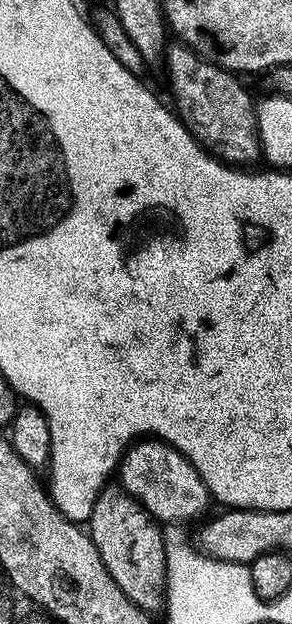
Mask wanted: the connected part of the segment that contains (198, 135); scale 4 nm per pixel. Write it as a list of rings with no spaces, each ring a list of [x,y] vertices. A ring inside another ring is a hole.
[[[174,42],[169,45],[164,56],[166,76],[170,79],[170,92],[174,95],[173,111],[188,131],[196,138],[196,142],[205,152],[209,152],[215,160],[235,166],[254,166],[262,156],[262,140],[258,136],[258,110],[256,100],[250,97],[250,92],[241,84],[239,77],[226,71],[219,64],[204,60],[198,53],[184,43]]]

